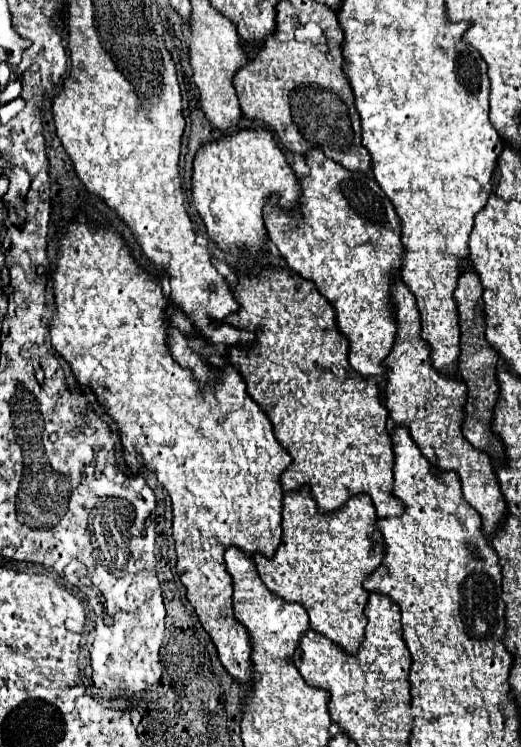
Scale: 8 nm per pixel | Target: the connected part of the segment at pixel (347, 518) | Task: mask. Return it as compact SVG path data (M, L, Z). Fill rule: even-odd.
M300 490L298 494L286 494L284 510L282 510L284 534L274 558L264 558L258 554L254 556L256 570L262 582L266 584L266 588L286 602L302 604L310 616L310 628L330 638L346 654L356 654L362 644L362 636L366 628L364 608L370 598L370 594L364 590L364 582L382 564L384 550L386 550L386 542L380 530L376 528L376 520L378 516L368 494L352 496L346 502L346 506L342 506L342 510L336 510L330 514L318 514L314 500L310 498L310 494L306 494L306 490Z

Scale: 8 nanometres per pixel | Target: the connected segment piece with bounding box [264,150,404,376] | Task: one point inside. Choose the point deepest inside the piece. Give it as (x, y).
(347, 241)

